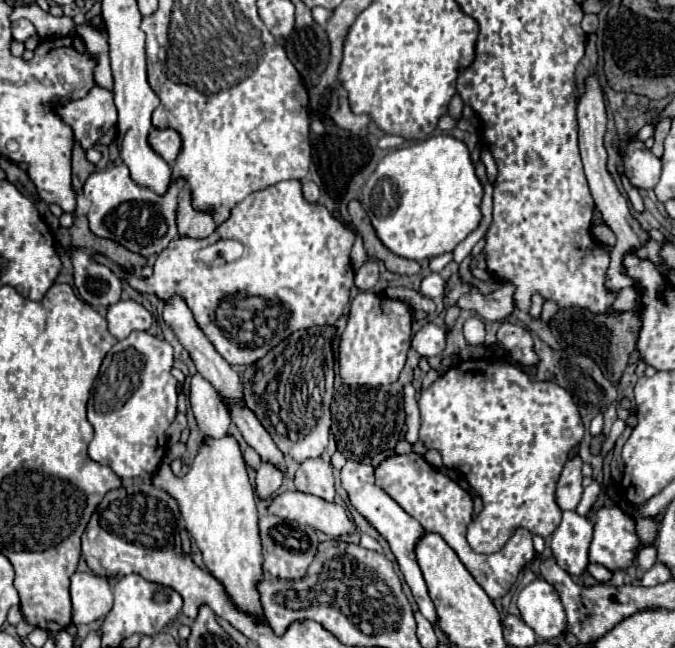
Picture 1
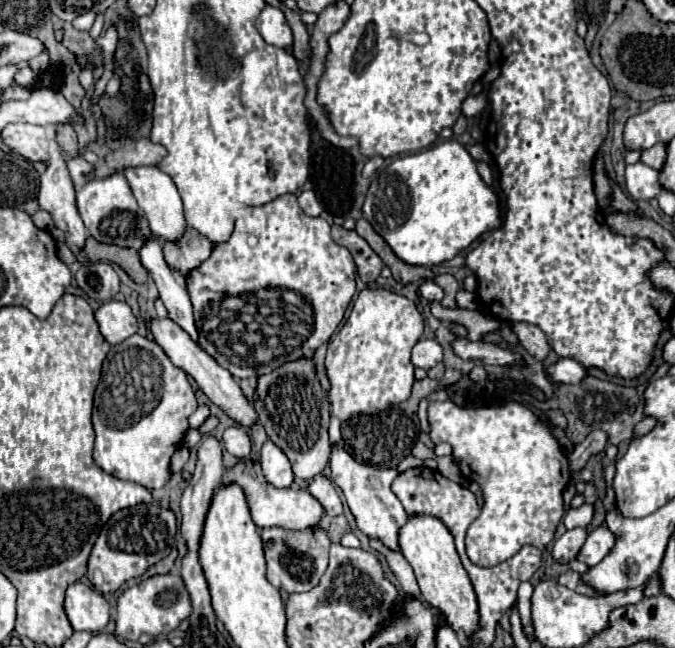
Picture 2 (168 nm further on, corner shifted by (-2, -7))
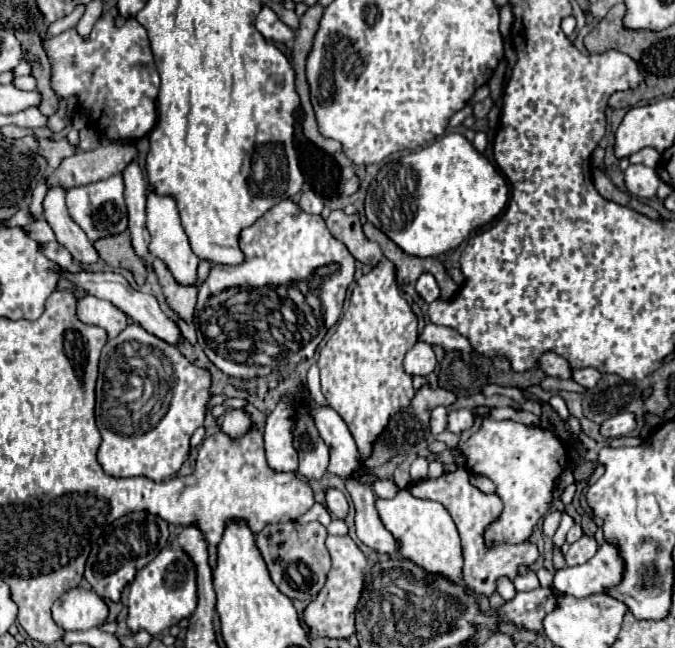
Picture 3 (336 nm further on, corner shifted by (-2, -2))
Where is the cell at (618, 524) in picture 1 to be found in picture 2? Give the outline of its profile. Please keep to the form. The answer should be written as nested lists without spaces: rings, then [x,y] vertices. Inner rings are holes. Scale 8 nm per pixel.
[[[603,524],[603,526],[595,528],[587,536],[587,542],[583,544],[583,548],[581,548],[581,552],[579,552],[577,558],[581,562],[585,562],[587,566],[595,566],[595,564],[599,564],[613,550],[613,544],[615,544],[615,536]]]

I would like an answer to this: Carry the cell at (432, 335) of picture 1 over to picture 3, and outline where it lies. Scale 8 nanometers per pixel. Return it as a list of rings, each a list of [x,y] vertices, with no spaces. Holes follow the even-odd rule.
[[[415,343],[413,349],[405,355],[405,371],[415,377],[415,375],[421,375],[421,377],[427,377],[437,365],[437,359],[435,359],[435,353],[433,353],[433,347],[429,343]]]

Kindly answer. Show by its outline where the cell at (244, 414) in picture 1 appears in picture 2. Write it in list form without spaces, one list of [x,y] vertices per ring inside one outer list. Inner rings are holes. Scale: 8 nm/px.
[[[157,318],[151,322],[151,334],[155,338],[155,342],[165,350],[165,354],[171,358],[171,362],[175,366],[179,366],[181,370],[185,370],[189,376],[195,378],[195,382],[199,384],[199,388],[205,392],[205,396],[219,406],[231,420],[235,420],[239,426],[253,426],[257,422],[257,412],[253,410],[253,406],[249,404],[249,400],[245,398],[245,394],[241,392],[241,388],[237,386],[237,382],[233,380],[233,376],[221,368],[205,350],[201,350],[187,332],[183,332],[175,322],[171,322],[169,318]]]

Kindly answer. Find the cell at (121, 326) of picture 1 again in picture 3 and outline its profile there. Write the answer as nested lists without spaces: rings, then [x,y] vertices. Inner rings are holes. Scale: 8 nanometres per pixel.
[[[93,295],[77,299],[77,317],[87,325],[103,327],[111,339],[127,327],[127,315],[123,311],[119,311],[113,303]]]

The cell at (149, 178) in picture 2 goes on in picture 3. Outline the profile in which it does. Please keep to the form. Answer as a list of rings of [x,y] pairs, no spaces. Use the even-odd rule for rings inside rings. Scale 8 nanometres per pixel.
[[[149,187],[149,195],[147,195],[147,231],[151,235],[149,255],[161,259],[179,285],[185,285],[185,287],[195,285],[199,259],[189,247],[189,239],[187,239],[187,235],[181,227],[181,221],[179,221],[179,211],[177,211],[175,199],[173,197],[159,197],[157,193],[153,193],[151,187]]]

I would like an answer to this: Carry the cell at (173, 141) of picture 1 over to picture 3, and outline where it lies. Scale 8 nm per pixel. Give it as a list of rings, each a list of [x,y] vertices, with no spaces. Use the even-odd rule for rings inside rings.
[[[129,143],[99,145],[93,151],[79,151],[61,161],[61,165],[47,175],[47,187],[81,187],[111,175],[121,173],[137,155]]]

